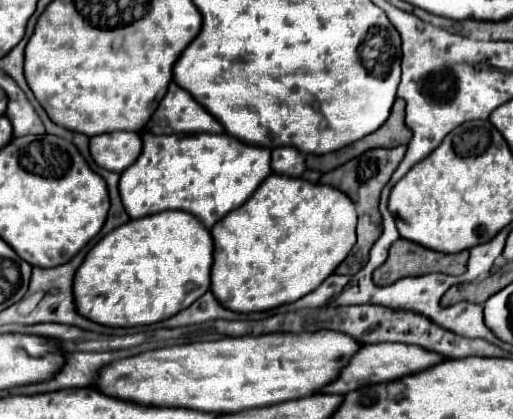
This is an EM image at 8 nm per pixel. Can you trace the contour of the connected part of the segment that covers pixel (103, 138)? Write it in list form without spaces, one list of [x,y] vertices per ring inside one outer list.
[[[110,132],[90,138],[90,154],[94,162],[106,170],[122,172],[140,156],[142,140],[136,132]]]

